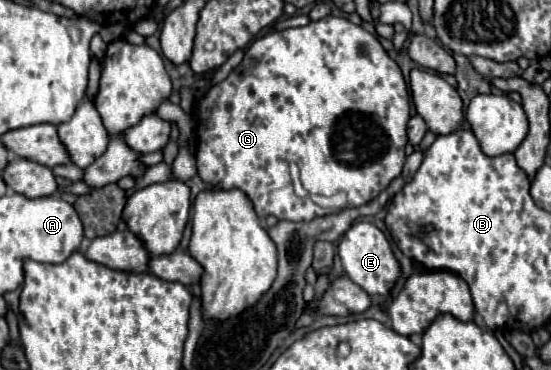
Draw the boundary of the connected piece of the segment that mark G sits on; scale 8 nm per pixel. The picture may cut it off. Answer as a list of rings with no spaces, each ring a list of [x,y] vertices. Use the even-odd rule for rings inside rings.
[[[324,17],[324,19],[320,19],[320,21],[310,21],[308,25],[304,25],[304,27],[296,27],[296,29],[284,29],[284,31],[274,31],[274,33],[268,33],[266,37],[260,37],[260,39],[256,39],[250,47],[248,47],[248,51],[244,53],[244,59],[242,59],[242,63],[222,81],[222,83],[218,83],[218,85],[214,85],[200,101],[196,101],[196,105],[194,105],[194,115],[196,115],[196,119],[198,119],[198,151],[196,151],[196,161],[198,161],[198,175],[206,181],[206,183],[210,183],[212,187],[220,187],[220,189],[242,189],[250,199],[252,199],[252,203],[254,203],[254,207],[256,207],[256,213],[258,213],[258,217],[260,219],[266,219],[268,215],[274,215],[276,219],[288,219],[288,221],[312,221],[314,217],[324,217],[324,215],[330,215],[332,212],[338,212],[342,209],[346,209],[348,207],[360,207],[360,205],[364,205],[364,203],[368,203],[370,199],[374,199],[378,193],[382,193],[388,185],[390,185],[390,181],[394,179],[394,177],[398,177],[400,173],[402,173],[402,167],[404,167],[404,161],[406,161],[406,143],[408,143],[408,137],[406,137],[406,123],[408,123],[408,119],[410,119],[410,97],[408,97],[408,89],[406,89],[406,81],[404,81],[404,77],[402,77],[402,71],[400,71],[400,67],[396,65],[396,61],[394,59],[390,59],[388,57],[388,53],[384,51],[384,47],[380,45],[380,41],[372,35],[372,33],[368,33],[366,29],[362,29],[360,25],[354,25],[354,23],[350,23],[348,19],[344,19],[344,17]],[[360,45],[366,45],[368,47],[368,55],[360,55]],[[290,161],[292,163],[296,163],[298,165],[298,175],[300,175],[300,183],[302,183],[302,187],[306,189],[306,195],[304,197],[298,197],[296,193],[294,193],[294,189],[292,189],[292,175],[290,175]],[[334,193],[342,193],[344,195],[344,199],[346,199],[346,207],[342,207],[342,209],[338,209],[338,207],[322,207],[322,205],[316,205],[312,199],[310,199],[310,195],[334,195]]]

